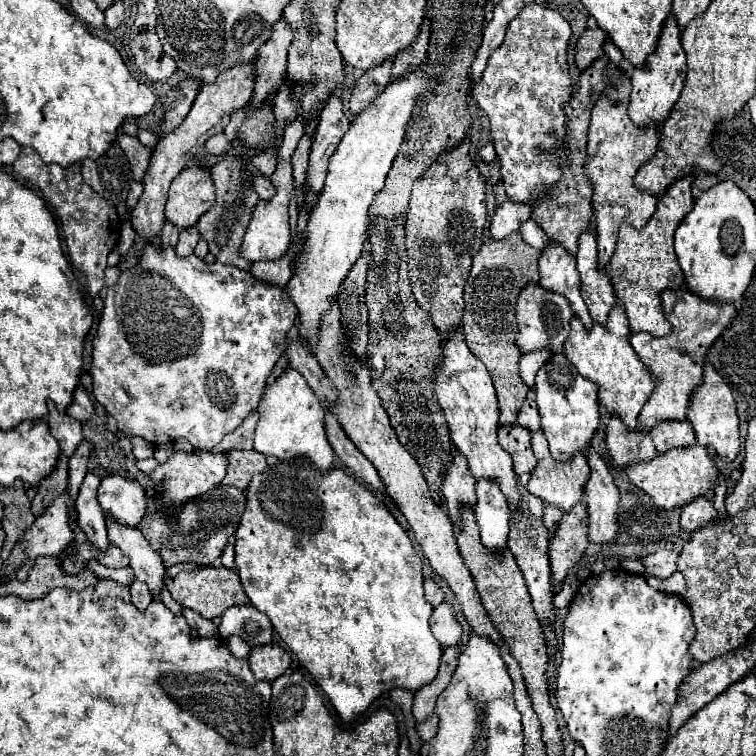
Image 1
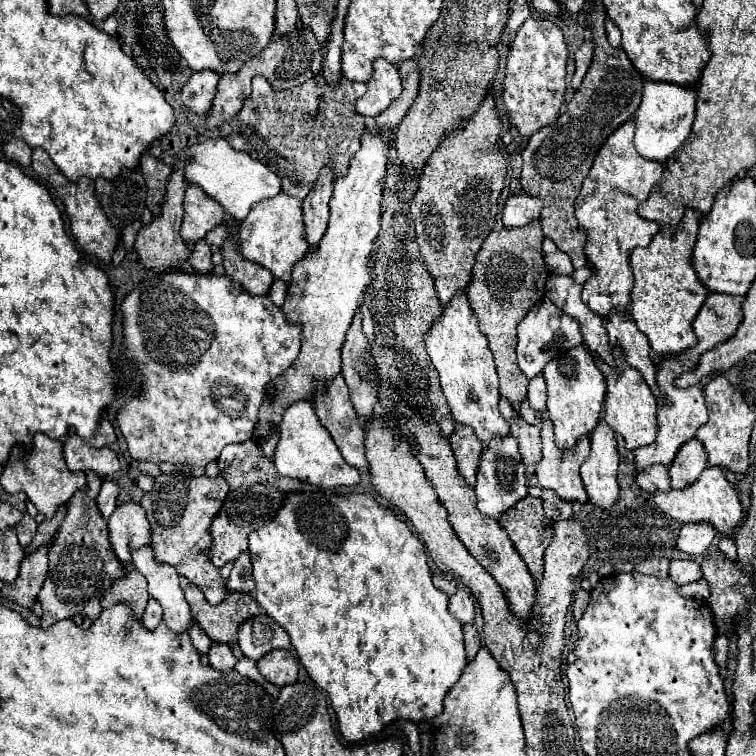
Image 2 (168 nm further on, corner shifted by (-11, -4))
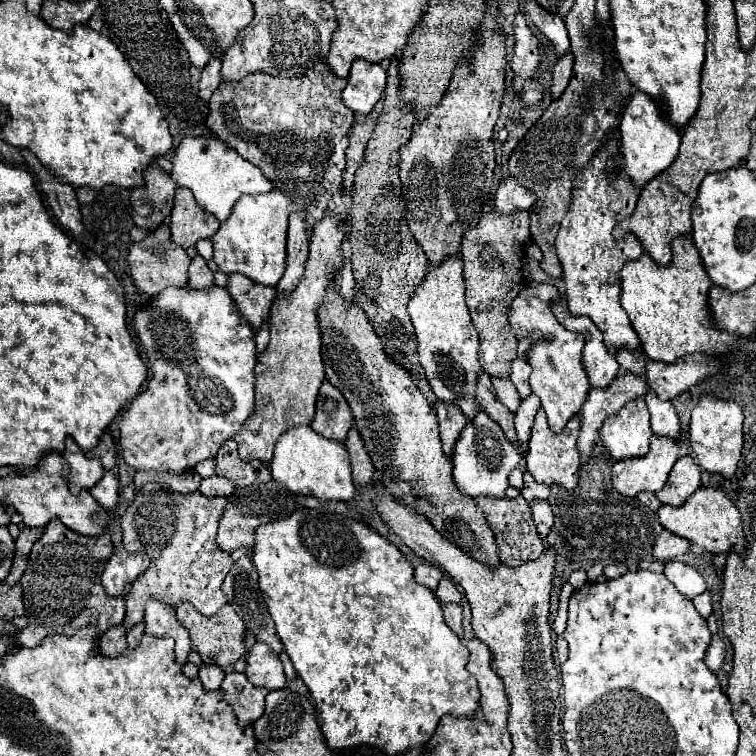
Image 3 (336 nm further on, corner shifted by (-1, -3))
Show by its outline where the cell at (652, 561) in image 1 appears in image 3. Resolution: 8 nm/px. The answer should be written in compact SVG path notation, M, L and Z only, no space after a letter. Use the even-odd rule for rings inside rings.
M666 562L664 576L676 586L676 590L682 596L686 596L690 600L706 590L704 578L696 572L696 568L688 566L688 564L682 564L682 562Z

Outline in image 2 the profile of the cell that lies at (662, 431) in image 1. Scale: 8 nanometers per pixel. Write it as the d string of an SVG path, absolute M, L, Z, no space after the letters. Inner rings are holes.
M696 439L688 441L688 445L680 449L680 453L676 455L676 461L670 465L668 473L672 479L672 489L684 489L692 485L708 467L706 459L708 457L704 453L704 445L700 445Z

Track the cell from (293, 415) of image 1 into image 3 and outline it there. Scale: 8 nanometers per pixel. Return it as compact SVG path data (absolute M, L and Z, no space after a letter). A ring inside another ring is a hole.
M294 426L278 438L270 470L274 480L282 482L288 490L304 496L314 494L318 500L350 500L356 492L344 444L316 434L310 426Z

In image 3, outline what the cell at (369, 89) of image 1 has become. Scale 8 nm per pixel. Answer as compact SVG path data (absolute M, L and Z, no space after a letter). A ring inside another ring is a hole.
M354 60L348 84L342 92L342 102L356 114L370 114L376 102L384 96L386 70L368 60Z

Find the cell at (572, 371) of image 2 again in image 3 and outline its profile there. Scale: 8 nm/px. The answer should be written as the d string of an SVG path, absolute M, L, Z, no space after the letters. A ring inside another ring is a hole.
M530 284L528 288L522 288L510 304L510 324L516 330L516 336L526 336L524 340L532 342L532 348L526 352L528 362L532 364L530 388L540 396L548 426L554 434L562 432L566 422L580 412L590 392L590 382L582 364L584 336L562 328L550 310L550 302L558 300L558 294L558 288L552 284Z

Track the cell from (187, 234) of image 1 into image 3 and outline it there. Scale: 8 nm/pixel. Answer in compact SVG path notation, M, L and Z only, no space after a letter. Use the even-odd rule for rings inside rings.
M198 254L192 258L192 264L188 268L188 284L190 288L210 288L214 284L214 276L212 276L212 270L208 268L206 260Z

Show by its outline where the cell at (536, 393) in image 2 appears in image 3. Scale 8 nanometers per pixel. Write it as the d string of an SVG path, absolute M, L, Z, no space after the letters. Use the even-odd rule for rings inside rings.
M530 394L526 400L522 400L522 404L516 412L516 420L514 420L516 432L518 432L516 436L524 448L526 448L526 442L530 438L530 428L534 424L534 416L536 416L538 408L540 408L540 398L536 394Z

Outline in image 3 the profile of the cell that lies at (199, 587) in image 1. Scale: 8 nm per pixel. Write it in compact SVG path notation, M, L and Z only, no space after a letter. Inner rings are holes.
M178 604L176 608L178 622L190 632L192 644L196 652L202 656L202 662L206 664L218 664L226 668L228 664L234 664L244 654L244 622L242 618L230 608L230 604L224 604L214 616L202 616L192 604Z

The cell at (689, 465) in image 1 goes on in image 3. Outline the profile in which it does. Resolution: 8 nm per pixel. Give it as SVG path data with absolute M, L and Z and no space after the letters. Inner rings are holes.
M700 486L698 492L694 492L694 496L686 500L686 504L682 504L682 508L670 508L664 504L658 508L656 514L660 524L666 530L690 540L692 544L708 550L710 554L726 554L728 550L736 550L736 552L744 550L746 540L744 540L744 532L740 524L740 512L730 502L730 498L718 488Z

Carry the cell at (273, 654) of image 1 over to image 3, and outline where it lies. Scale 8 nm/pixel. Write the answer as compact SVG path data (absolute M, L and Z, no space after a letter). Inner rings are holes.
M258 642L250 650L246 658L246 676L254 686L264 686L268 690L280 690L286 686L286 674L280 658L264 642Z

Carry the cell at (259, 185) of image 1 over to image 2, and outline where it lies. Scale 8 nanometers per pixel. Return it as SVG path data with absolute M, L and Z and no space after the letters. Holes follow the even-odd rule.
M222 137L206 139L202 143L190 145L184 151L180 151L178 155L170 156L163 153L161 159L170 167L176 167L178 163L184 161L186 163L184 165L184 179L188 183L202 187L204 193L210 199L214 199L216 203L220 203L224 207L224 211L228 215L232 215L234 219L244 219L248 215L252 203L258 203L260 199L274 197L280 193L280 177L276 177L276 173L272 173L260 161L252 159L248 153L236 151Z

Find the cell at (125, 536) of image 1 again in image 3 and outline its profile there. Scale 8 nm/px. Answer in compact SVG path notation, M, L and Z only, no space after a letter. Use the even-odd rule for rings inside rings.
M148 600L146 602L146 612L144 612L144 622L146 622L146 634L166 638L172 636L176 640L176 656L178 662L184 664L188 660L188 654L192 650L190 636L182 624L178 624L174 608L170 604L162 604L162 600Z

